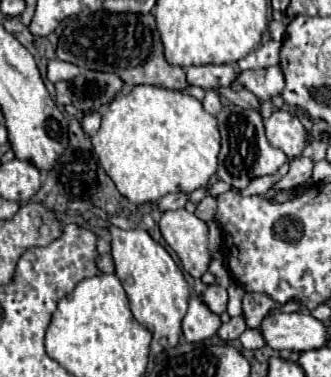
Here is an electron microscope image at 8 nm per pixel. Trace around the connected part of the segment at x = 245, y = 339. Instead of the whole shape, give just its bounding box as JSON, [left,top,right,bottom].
[239,329,265,350]

